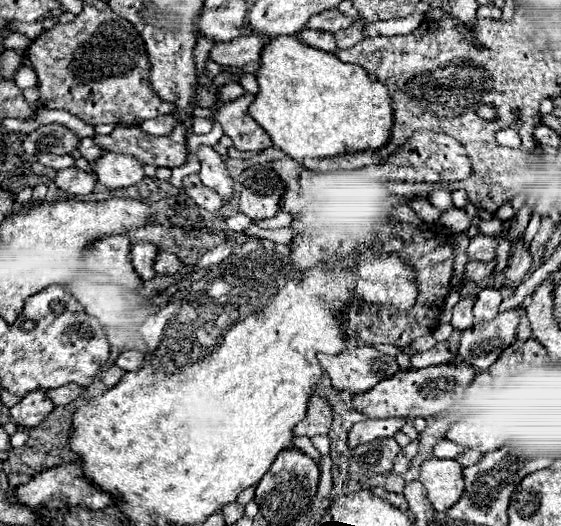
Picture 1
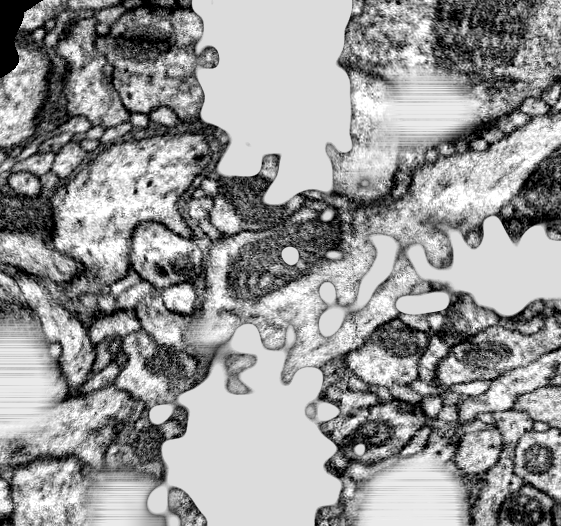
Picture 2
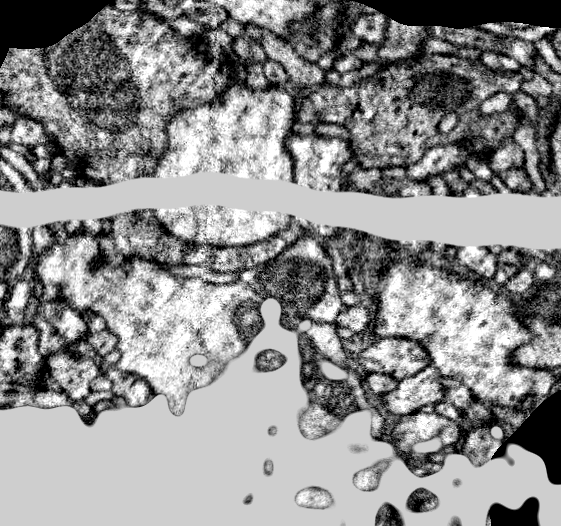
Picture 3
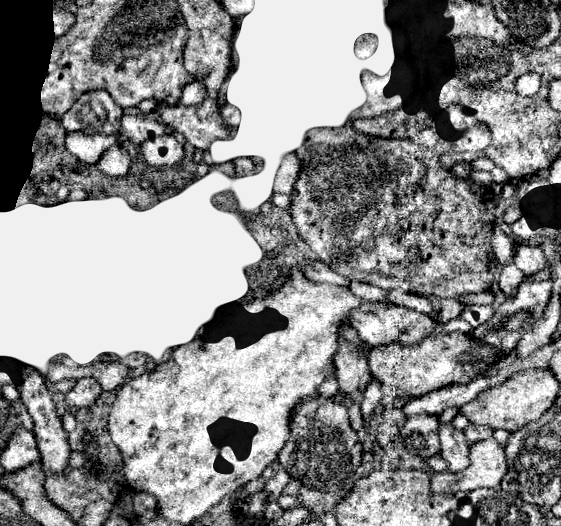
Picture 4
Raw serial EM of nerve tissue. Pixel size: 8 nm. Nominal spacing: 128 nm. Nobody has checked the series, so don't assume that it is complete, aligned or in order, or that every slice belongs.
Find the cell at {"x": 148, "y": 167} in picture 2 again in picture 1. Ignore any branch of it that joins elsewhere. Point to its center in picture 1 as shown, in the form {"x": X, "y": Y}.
{"x": 43, "y": 245}

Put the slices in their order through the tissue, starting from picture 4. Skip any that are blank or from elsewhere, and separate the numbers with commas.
4, 1, 3, 2

